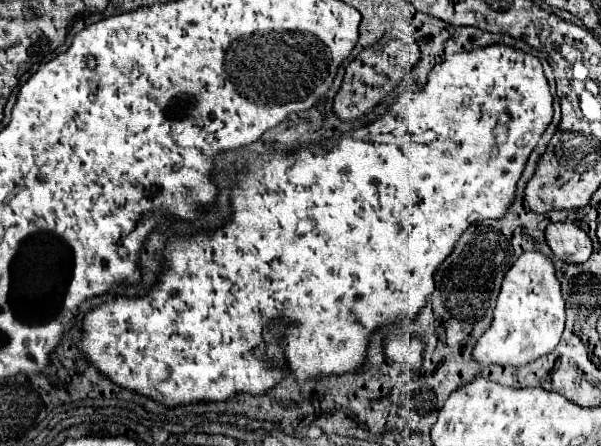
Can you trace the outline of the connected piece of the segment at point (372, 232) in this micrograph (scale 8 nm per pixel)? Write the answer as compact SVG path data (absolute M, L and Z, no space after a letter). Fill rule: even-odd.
M490 45L490 47L474 49L474 51L470 51L470 53L450 55L450 57L446 57L446 61L444 61L442 65L436 65L436 69L430 71L430 77L428 77L428 83L426 83L424 89L420 89L420 91L416 91L416 93L402 93L402 95L398 97L398 101L388 109L388 113L386 113L384 117L376 119L374 123L370 123L370 125L366 125L366 127L360 127L360 129L350 131L350 133L344 133L344 135L335 135L332 139L323 141L322 143L310 144L306 147L299 148L296 155L288 155L288 157L284 157L284 155L262 155L262 157L248 155L246 173L244 173L244 175L236 175L238 187L234 187L234 189L232 189L232 195L230 195L230 197L232 197L232 221L230 221L228 225L224 225L220 231L214 231L212 235L172 237L172 239L168 241L166 251L164 251L164 257L166 257L166 261L168 261L168 269L166 269L166 273L160 277L160 283L158 283L146 297L142 297L142 299L124 299L124 297L120 297L120 299L116 299L116 301L108 301L108 303L104 303L104 305L88 311L86 317L84 317L84 337L82 337L82 341L80 341L80 349L84 351L84 355L88 357L88 361L94 363L94 365L96 365L104 375L108 375L116 385L126 387L126 389L132 389L132 391L136 391L136 393L140 393L140 395L146 395L146 397L150 397L150 399L154 399L154 401L158 401L158 403L162 403L162 405L166 405L166 407L176 407L176 405L182 405L182 403L186 405L186 403L194 403L194 401L226 401L226 399L230 399L230 397L236 395L236 393L262 395L262 393L266 393L272 385L276 385L276 383L280 381L280 373L268 369L268 365L266 365L266 361L264 361L266 355L264 355L264 341L262 341L262 327L264 327L266 323L274 321L274 319L282 319L282 321L292 321L292 323L294 323L292 327L286 329L286 337L284 337L284 341L282 341L282 347L284 347L284 351L286 351L288 365L290 365L290 369L296 373L298 379L308 379L308 377L316 377L316 375L342 375L342 373L354 371L354 369L360 367L360 363L362 363L362 359L364 359L364 355L366 355L368 335L370 335L374 329L378 329L378 327L384 325L384 323L398 321L400 317L414 319L414 317L418 315L420 307L424 305L424 299L434 291L434 271L438 269L438 265L442 263L442 259L446 259L446 257L450 255L450 249L454 247L454 241L468 229L468 225L474 223L474 219L476 219L476 221L488 219L488 217L494 219L494 217L502 217L502 215L506 213L508 205L510 205L512 199L514 199L516 181L520 179L520 175L522 175L522 171L524 171L526 159L528 159L528 155L532 153L532 149L536 147L536 141L538 141L538 139L542 137L542 133L546 131L550 119L552 119L552 95L550 95L550 87L548 87L548 81L546 81L546 77L544 77L544 69L542 69L542 63L540 63L538 57L534 57L534 55L530 55L530 53L524 53L524 51L520 51L520 49L508 47L508 45ZM384 219L388 219L388 225L392 225L392 223L390 223L392 219L408 219L408 237L406 237L406 227L404 227L404 231L398 227L398 233L396 233L396 237L394 237L392 229L390 229L390 227L388 227L388 229L384 227L384 225L386 225Z

